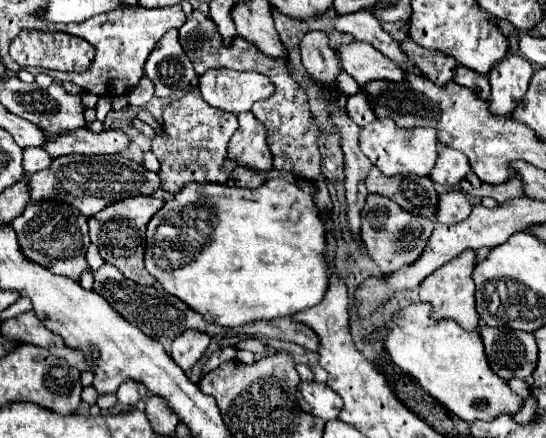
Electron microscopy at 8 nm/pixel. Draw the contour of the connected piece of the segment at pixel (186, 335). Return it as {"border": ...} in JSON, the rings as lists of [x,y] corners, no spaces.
{"border":[[[188,329],[174,339],[172,359],[186,371],[204,355],[208,345],[210,345],[210,337],[206,333],[200,333],[196,329]]]}

